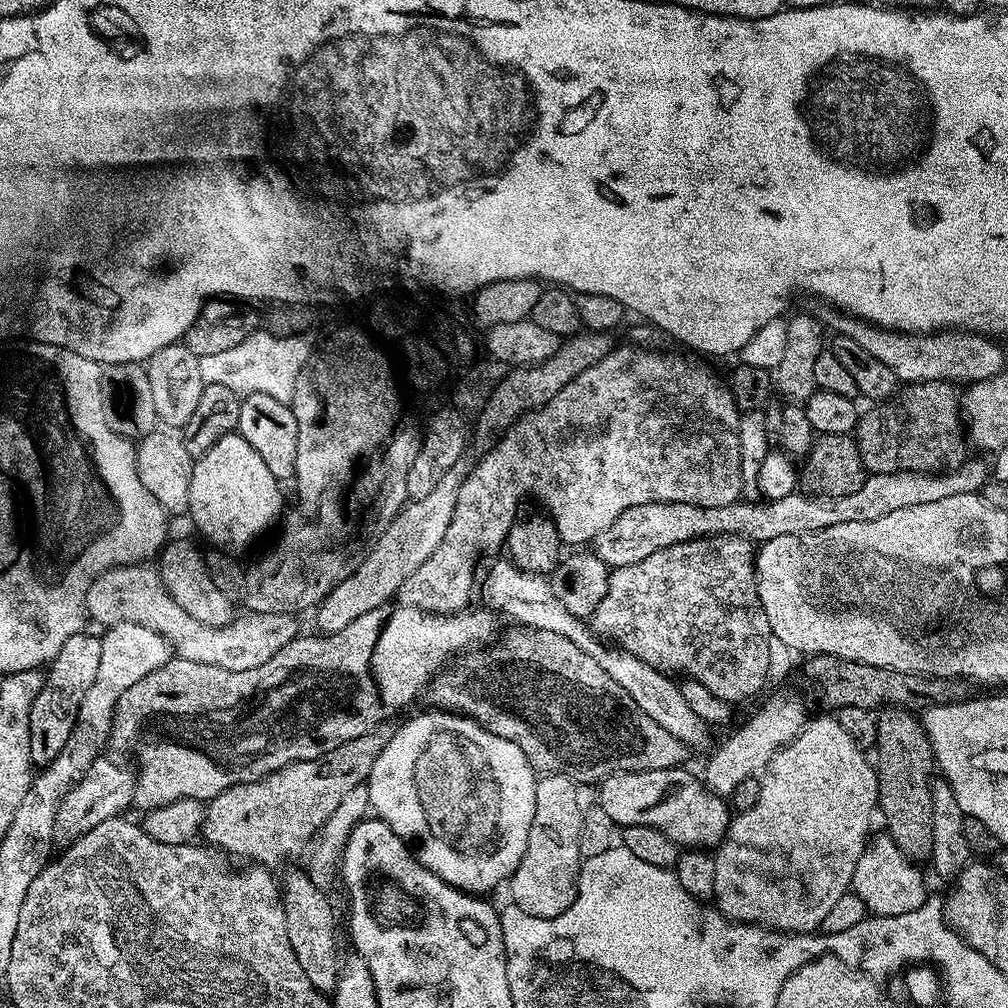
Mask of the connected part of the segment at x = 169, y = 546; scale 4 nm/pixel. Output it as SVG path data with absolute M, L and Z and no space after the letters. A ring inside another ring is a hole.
M169 539L158 553L158 571L170 598L194 618L194 622L202 622L202 626L211 628L225 628L232 623L234 613L229 593L218 590L214 586L214 578L208 572L208 567L204 561L204 552L196 549L188 540Z

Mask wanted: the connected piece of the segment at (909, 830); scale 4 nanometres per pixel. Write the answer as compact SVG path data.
M885 707L876 722L874 767L878 782L877 811L882 814L885 833L909 859L929 859L933 848L932 781L936 772L932 743L921 719L905 708Z

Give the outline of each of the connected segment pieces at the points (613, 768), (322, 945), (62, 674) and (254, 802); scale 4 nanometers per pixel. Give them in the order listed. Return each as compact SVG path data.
M516 626L513 629L513 632L505 640L503 638L497 639L491 646L484 646L479 650L472 650L461 655L459 657L460 664L453 663L447 671L435 677L434 686L427 689L426 696L436 700L435 707L439 711L453 712L455 716L465 716L467 720L478 722L478 726L485 728L490 734L498 734L498 738L506 738L506 742L514 742L514 746L518 746L518 750L522 750L522 754L526 754L530 766L535 768L537 773L562 774L566 778L576 781L580 786L592 783L595 785L616 772L666 770L667 768L681 767L685 763L684 759L690 752L689 745L674 738L674 734L670 734L670 730L658 726L658 722L654 722L654 718L650 718L650 714L645 714L642 706L638 706L638 702L634 702L634 698L630 698L630 694L626 694L626 690L622 686L618 686L618 682L614 682L614 678L610 678L610 674L606 674L606 670L602 670L602 666L598 666L598 662L594 662L594 658L590 658L590 654L586 654L586 650L578 650L578 646L574 646L574 642L570 642L570 638L566 638L562 634L554 634L550 630L527 626Z
M307 871L288 872L284 880L282 876L286 938L290 938L290 950L294 950L298 966L302 966L302 974L310 978L310 986L328 994L335 989L340 977L342 955L340 956L340 940L336 937L336 912L324 895L309 880Z
M87 631L74 634L74 638L70 638L47 665L42 690L30 706L30 758L33 765L47 766L58 758L66 746L66 738L70 738L70 730L74 730L76 711L80 709L82 698L86 698L86 690L94 686L102 646L99 635L88 635Z
M380 730L367 732L362 738L356 738L330 750L319 760L303 760L288 768L283 768L281 772L272 772L254 784L239 784L215 796L213 800L207 801L206 807L203 809L203 839L208 839L209 845L215 846L221 853L227 854L229 857L241 856L244 862L255 862L269 870L275 869L275 864L284 864L287 860L302 855L304 847L306 847L306 852L309 845L317 839L326 818L330 818L330 814L334 814L334 810L340 805L342 798L346 798L346 794L350 794L350 790L354 790L354 786L365 783L372 775L374 762L378 762L378 754L382 754L382 750L388 745L388 736L382 733L383 731Z

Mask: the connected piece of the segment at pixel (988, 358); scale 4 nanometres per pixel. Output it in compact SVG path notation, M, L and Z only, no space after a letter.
M833 311L833 333L849 336L858 342L863 349L874 354L879 361L884 362L896 372L896 377L905 385L921 384L924 380L951 380L960 386L977 384L986 378L994 378L1005 371L1004 352L995 339L979 332L967 330L941 330L931 334L915 332L889 332L886 328L877 328L867 320L857 320L856 317L843 311Z

